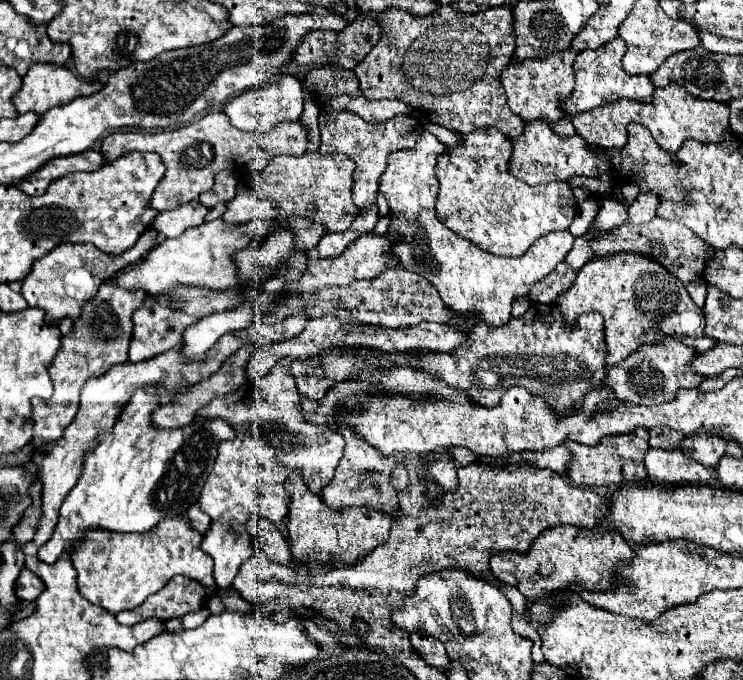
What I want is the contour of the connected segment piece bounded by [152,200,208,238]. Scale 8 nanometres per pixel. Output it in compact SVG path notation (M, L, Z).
M192 200L190 204L182 204L182 208L176 208L174 212L162 212L154 218L152 226L156 232L160 232L164 238L176 238L184 230L200 226L208 214L208 208L202 206L198 200Z

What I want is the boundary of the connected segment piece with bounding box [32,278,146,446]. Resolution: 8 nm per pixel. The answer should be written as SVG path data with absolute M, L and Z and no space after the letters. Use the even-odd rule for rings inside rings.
M116 278L102 282L98 294L84 304L82 314L74 320L74 328L62 336L60 350L52 360L48 374L54 382L54 394L48 400L32 400L32 420L34 438L32 444L40 446L46 442L56 442L62 438L64 428L72 422L78 412L78 396L86 378L102 376L110 366L128 360L128 346L132 338L132 312L142 304L146 292L126 290L116 284Z

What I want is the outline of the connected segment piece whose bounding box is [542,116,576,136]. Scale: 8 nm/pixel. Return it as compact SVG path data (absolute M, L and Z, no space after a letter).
M564 116L562 120L558 120L558 122L550 122L548 118L542 118L558 136L574 136L576 132L574 132L574 126L572 126L572 122L570 122L570 118L568 116Z

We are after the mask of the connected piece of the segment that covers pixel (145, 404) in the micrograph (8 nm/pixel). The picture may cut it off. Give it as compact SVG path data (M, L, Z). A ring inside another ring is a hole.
M162 386L138 390L114 430L100 436L98 448L86 456L82 478L68 492L60 508L60 520L52 538L38 550L42 562L54 564L64 552L74 552L88 530L150 532L162 518L186 514L196 504L216 460L218 444L234 438L234 430L224 420L210 420L208 424L192 422L176 430L154 428L150 424L152 410L168 404L170 398L174 394L166 394Z

